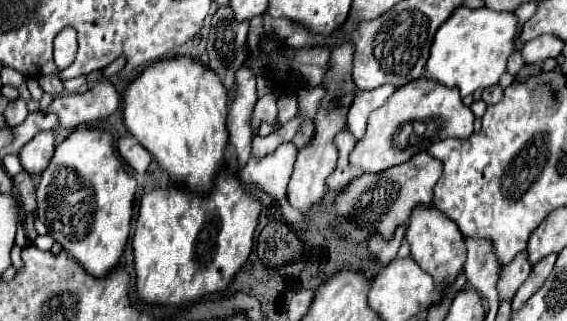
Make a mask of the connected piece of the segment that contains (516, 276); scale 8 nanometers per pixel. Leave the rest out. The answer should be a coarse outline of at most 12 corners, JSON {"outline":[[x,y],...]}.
{"outline":[[518,253],[498,279],[500,301],[512,301],[530,275],[526,253]]}

